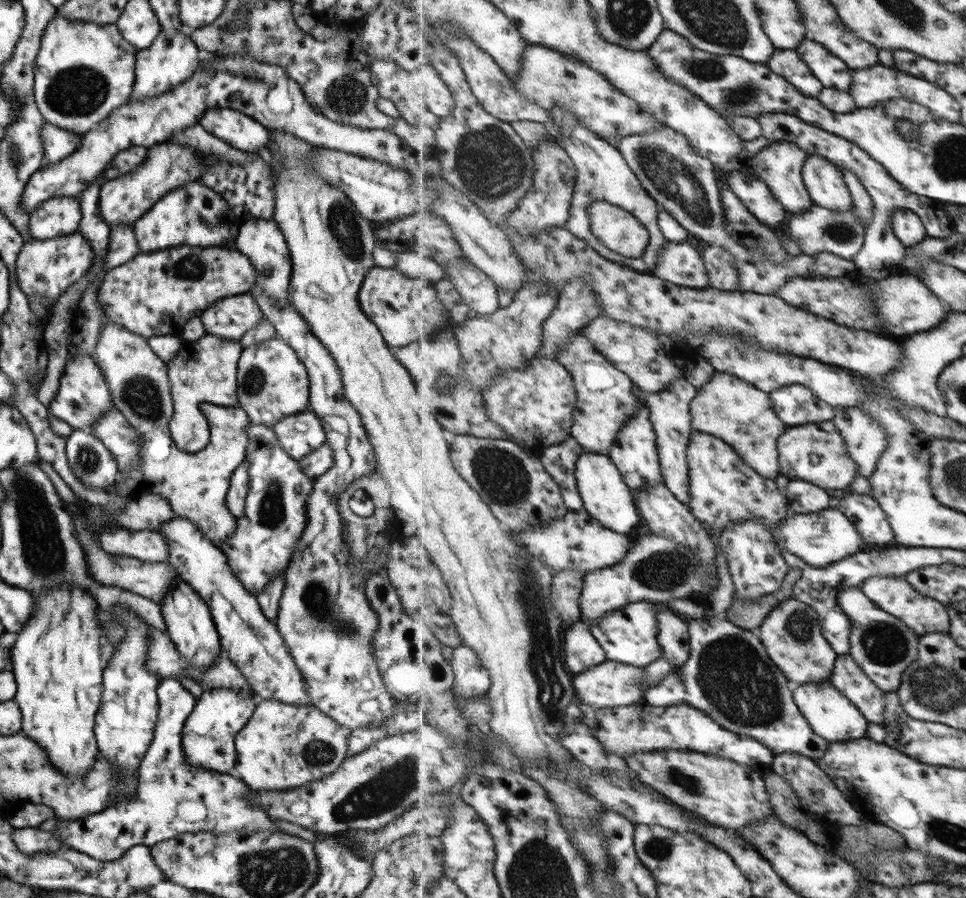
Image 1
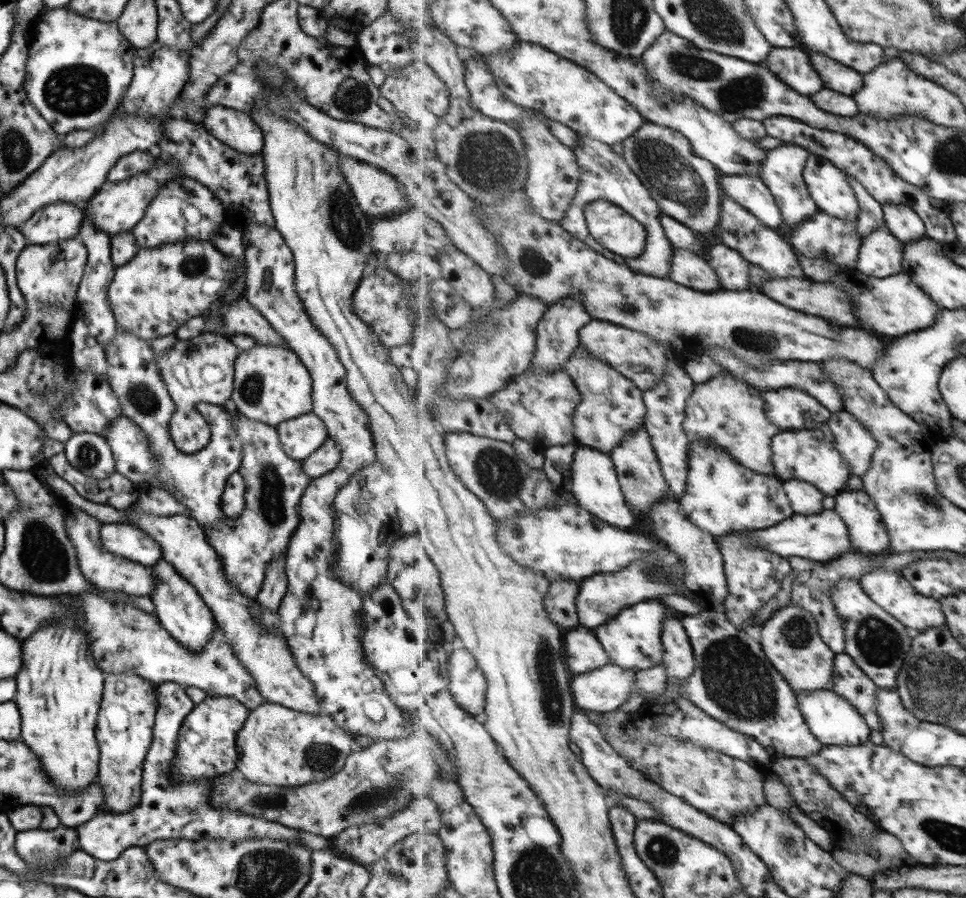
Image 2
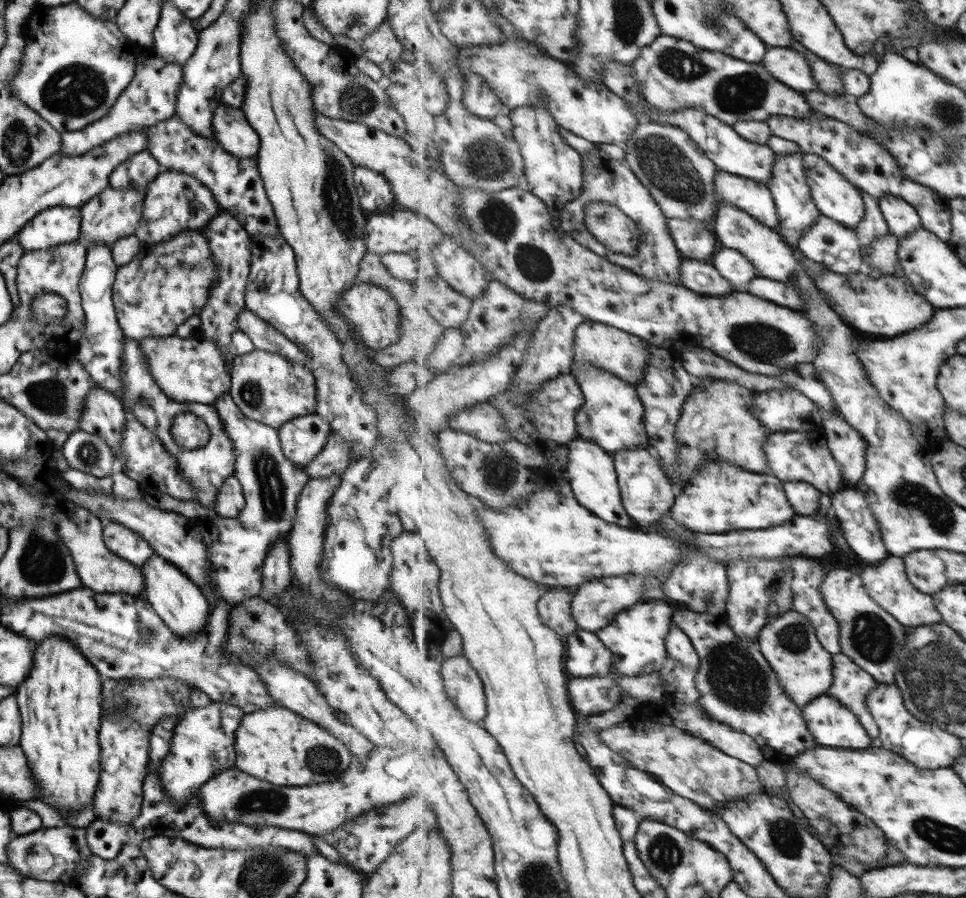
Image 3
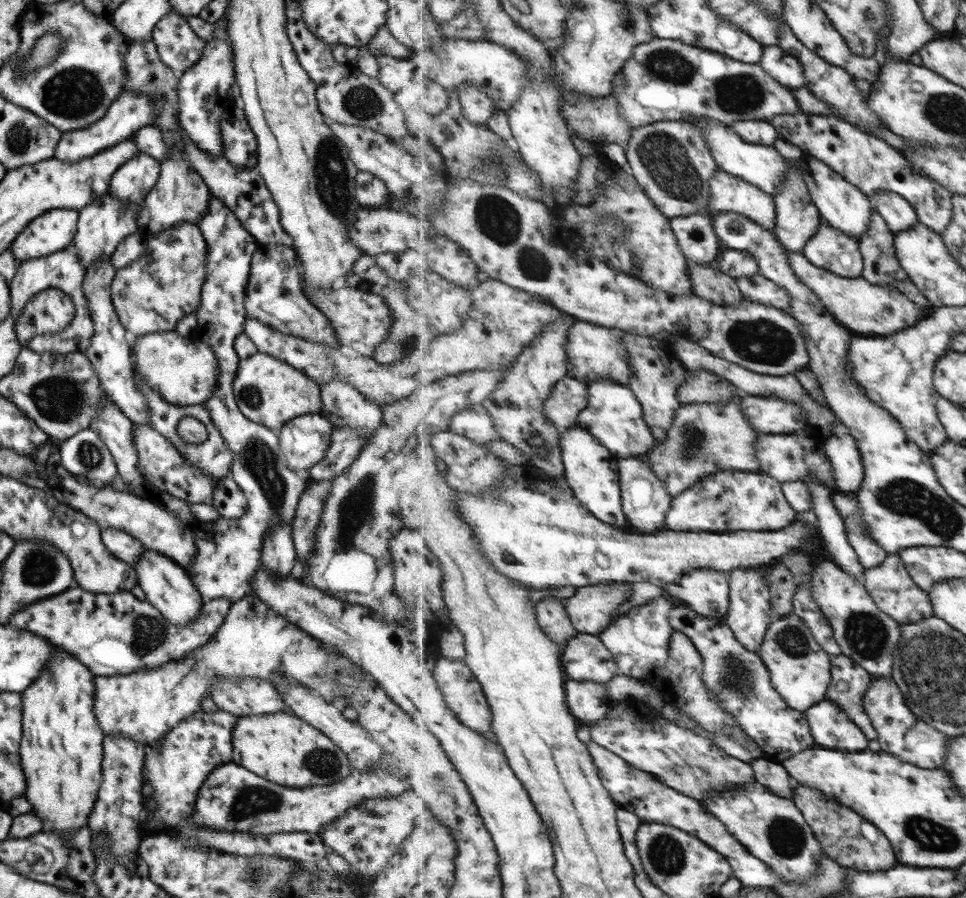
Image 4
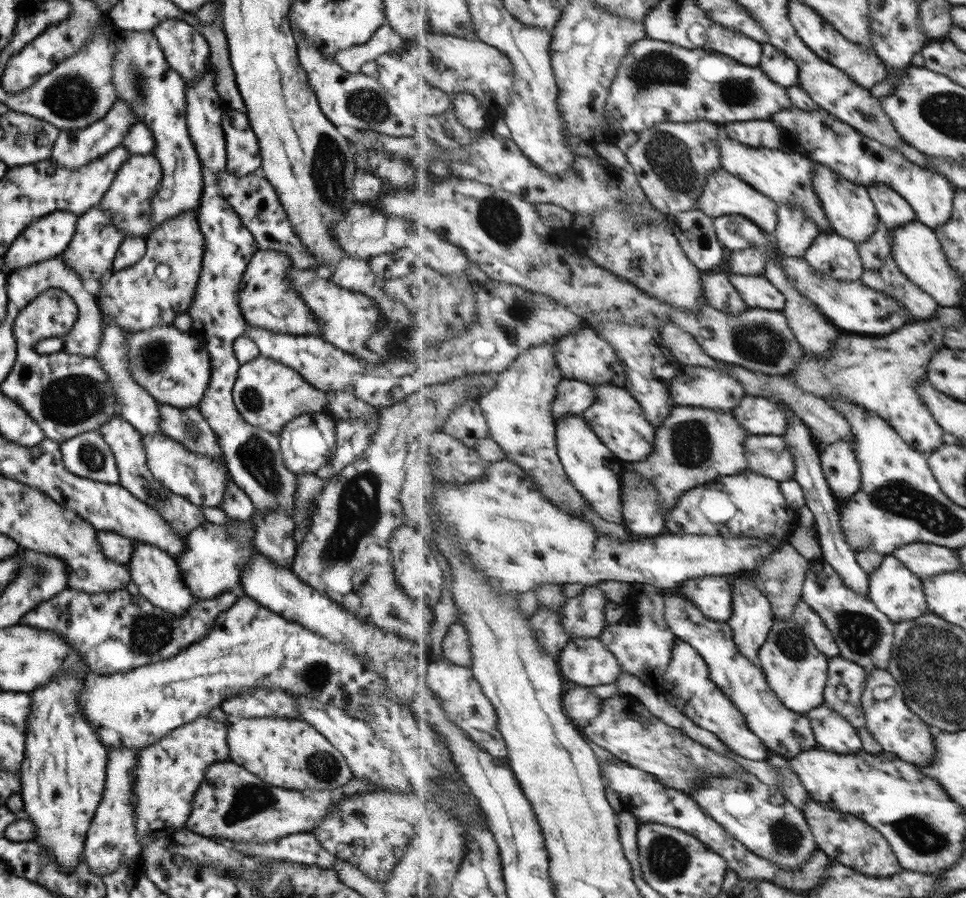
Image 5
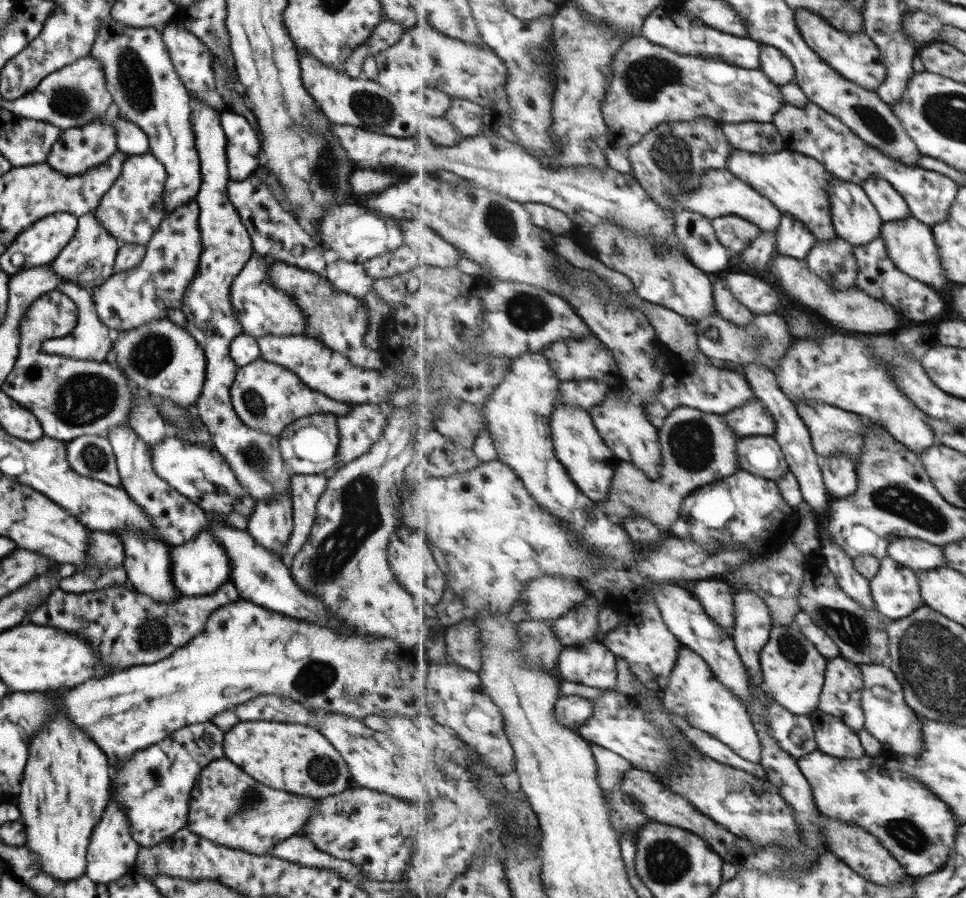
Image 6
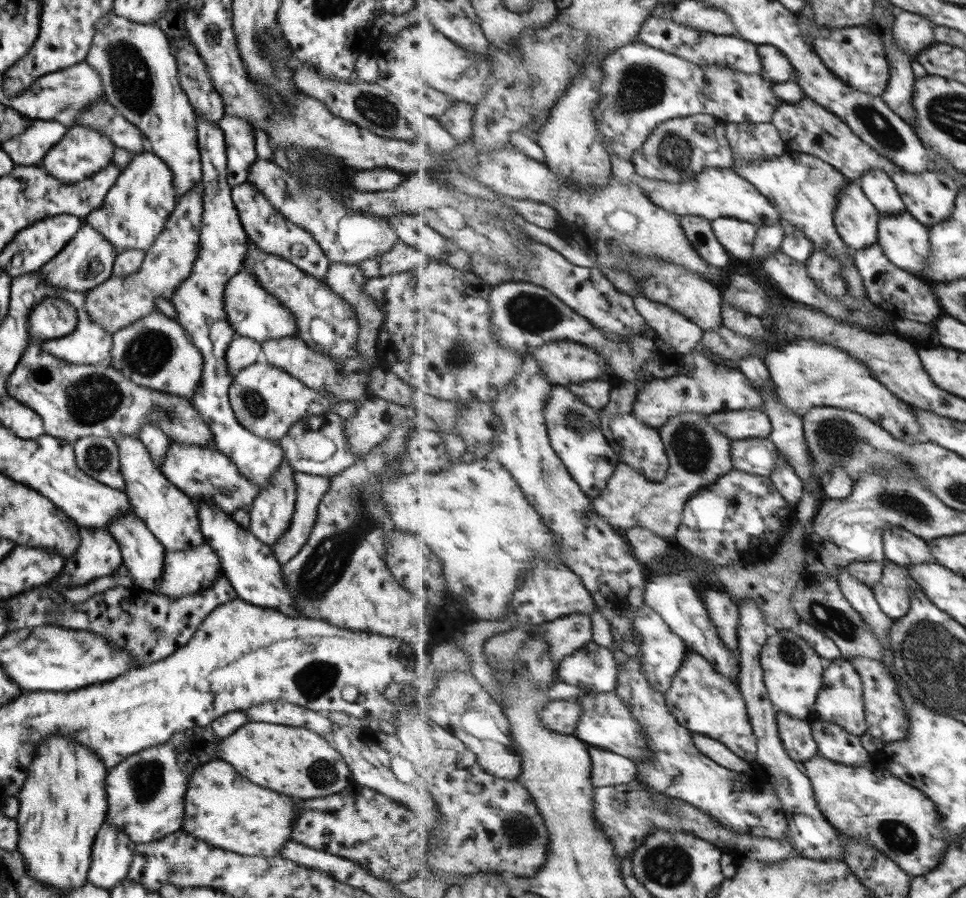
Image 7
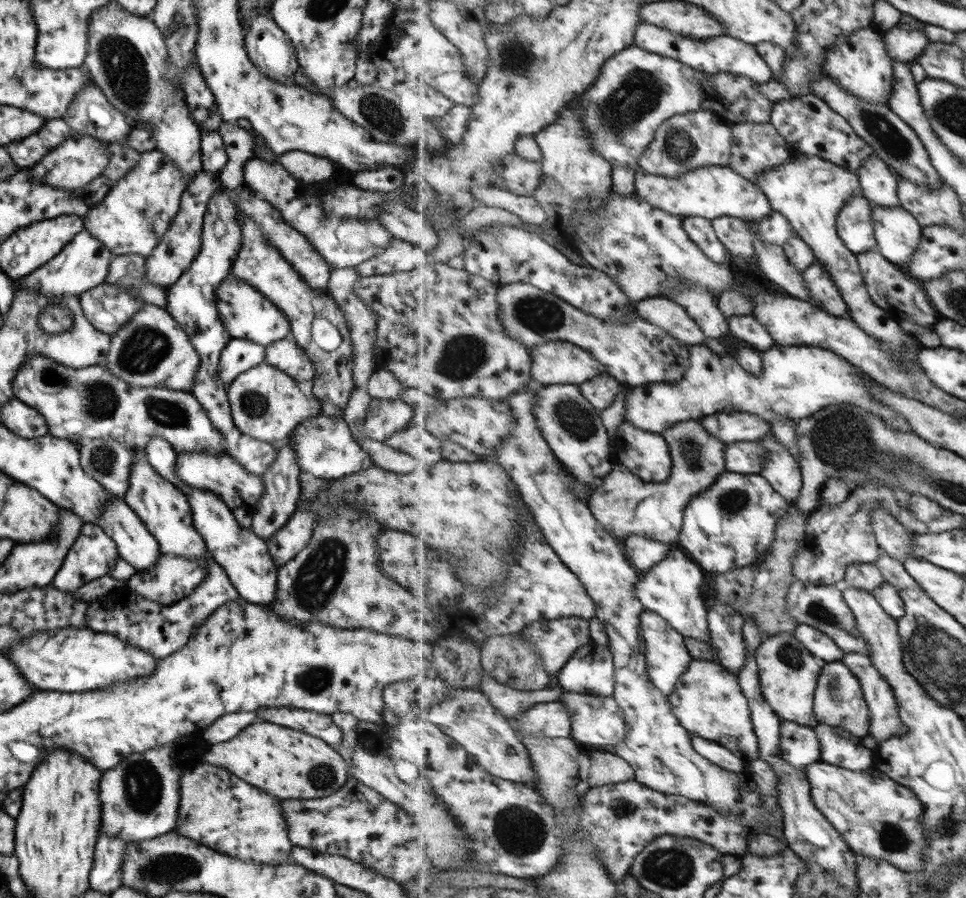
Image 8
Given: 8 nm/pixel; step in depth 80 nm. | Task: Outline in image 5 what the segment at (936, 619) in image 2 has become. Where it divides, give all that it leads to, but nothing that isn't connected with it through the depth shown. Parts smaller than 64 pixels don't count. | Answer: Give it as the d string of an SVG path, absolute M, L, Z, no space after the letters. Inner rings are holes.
M887 555L881 567L870 576L870 599L895 623L913 620L931 612L924 593L923 580L894 555Z

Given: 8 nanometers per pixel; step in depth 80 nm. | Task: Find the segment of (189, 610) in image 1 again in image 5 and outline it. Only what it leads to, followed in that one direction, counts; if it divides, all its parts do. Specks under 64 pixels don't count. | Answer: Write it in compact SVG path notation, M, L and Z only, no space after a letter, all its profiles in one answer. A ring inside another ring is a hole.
M133 539L130 541L132 542L131 560L125 566L129 570L131 582L138 588L138 594L147 599L153 606L172 615L179 616L184 613L196 598L183 584L174 558L171 558L164 550L150 544Z

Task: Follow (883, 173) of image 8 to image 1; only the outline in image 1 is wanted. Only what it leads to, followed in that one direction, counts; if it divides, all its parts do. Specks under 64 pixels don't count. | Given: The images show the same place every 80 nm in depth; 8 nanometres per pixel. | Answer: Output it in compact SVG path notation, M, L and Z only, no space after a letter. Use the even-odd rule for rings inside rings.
M897 209L892 216L896 238L905 246L913 247L928 237L922 218L912 210Z

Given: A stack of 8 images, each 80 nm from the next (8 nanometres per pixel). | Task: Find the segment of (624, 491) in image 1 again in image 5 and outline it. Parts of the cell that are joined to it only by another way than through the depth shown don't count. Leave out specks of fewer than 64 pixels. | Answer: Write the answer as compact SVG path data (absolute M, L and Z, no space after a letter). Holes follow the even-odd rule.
M582 414L567 415L556 421L558 453L569 480L583 494L603 520L613 524L624 524L624 501L622 500L621 478L623 460L599 438Z

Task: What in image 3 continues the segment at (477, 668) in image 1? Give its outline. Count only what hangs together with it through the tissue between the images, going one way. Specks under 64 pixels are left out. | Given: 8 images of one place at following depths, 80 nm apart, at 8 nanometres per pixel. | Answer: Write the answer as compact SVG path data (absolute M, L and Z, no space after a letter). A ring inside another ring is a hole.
M464 654L448 657L442 664L441 674L448 697L453 700L464 717L485 725L488 702L484 682L470 660Z

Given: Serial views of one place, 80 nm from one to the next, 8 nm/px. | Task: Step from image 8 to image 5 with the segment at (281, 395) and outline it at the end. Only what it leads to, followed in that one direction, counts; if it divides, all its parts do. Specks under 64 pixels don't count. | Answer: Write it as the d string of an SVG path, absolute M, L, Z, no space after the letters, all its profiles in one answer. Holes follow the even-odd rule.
M257 355L253 360L240 364L237 369L232 386L232 401L236 411L241 418L251 426L256 426L261 430L277 434L286 422L301 414L310 412L324 412L327 410L328 402L326 394L313 388L308 382L305 382L298 372L279 362L275 362L264 356Z

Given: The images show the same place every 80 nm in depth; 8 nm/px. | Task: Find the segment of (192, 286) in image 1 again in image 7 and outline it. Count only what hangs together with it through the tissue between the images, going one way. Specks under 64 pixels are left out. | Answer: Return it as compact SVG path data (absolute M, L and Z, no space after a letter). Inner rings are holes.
M201 180L176 199L174 209L165 221L163 230L157 234L151 246L144 253L144 259L137 272L123 278L110 276L105 282L86 291L84 309L88 317L103 330L117 332L121 327L157 311L154 299L171 299L171 294L189 274L199 250L200 218L202 213L203 185Z

